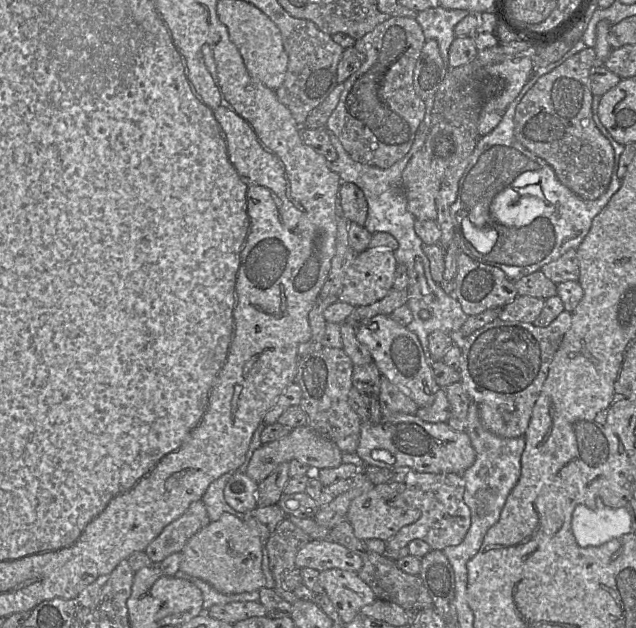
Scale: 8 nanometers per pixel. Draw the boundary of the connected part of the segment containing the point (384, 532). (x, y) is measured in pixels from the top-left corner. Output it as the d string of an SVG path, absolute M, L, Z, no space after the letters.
M405 482L383 483L375 485L371 490L356 497L351 502L346 516L355 536L363 541L369 539L388 541L402 527L416 522L421 517L421 511L410 508L402 500L401 493L405 489Z

